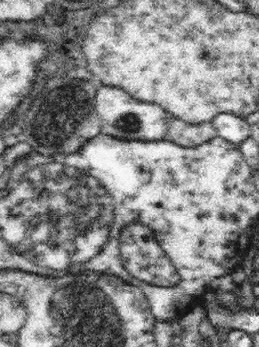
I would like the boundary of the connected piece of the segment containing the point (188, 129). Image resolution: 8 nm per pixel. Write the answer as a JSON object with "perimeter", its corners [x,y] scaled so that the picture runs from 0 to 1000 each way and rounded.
{"perimeter":[[[664,337],[649,349],[649,372],[633,403],[672,409],[703,424],[761,424],[838,389],[815,349],[730,357],[703,343]]]}

